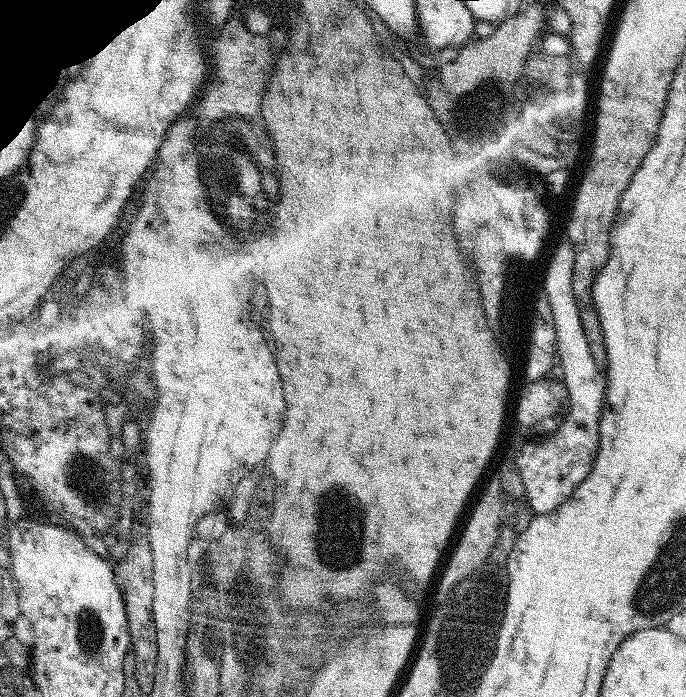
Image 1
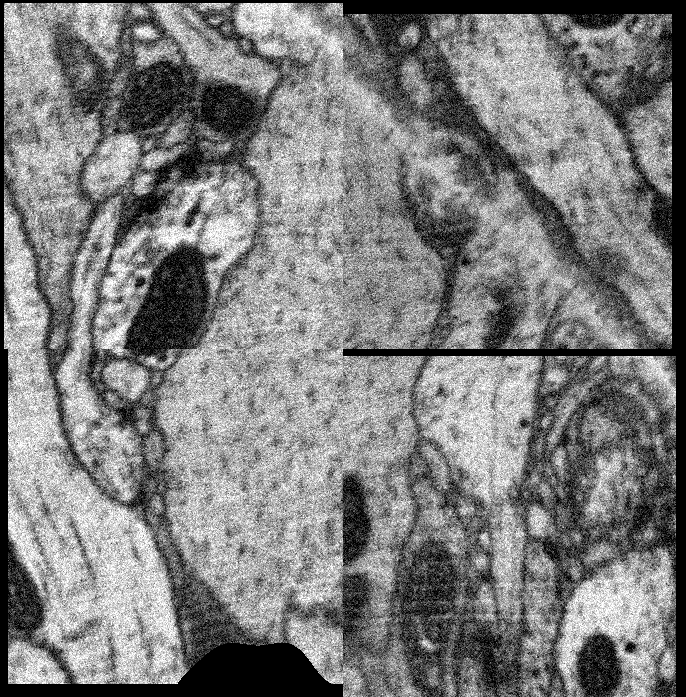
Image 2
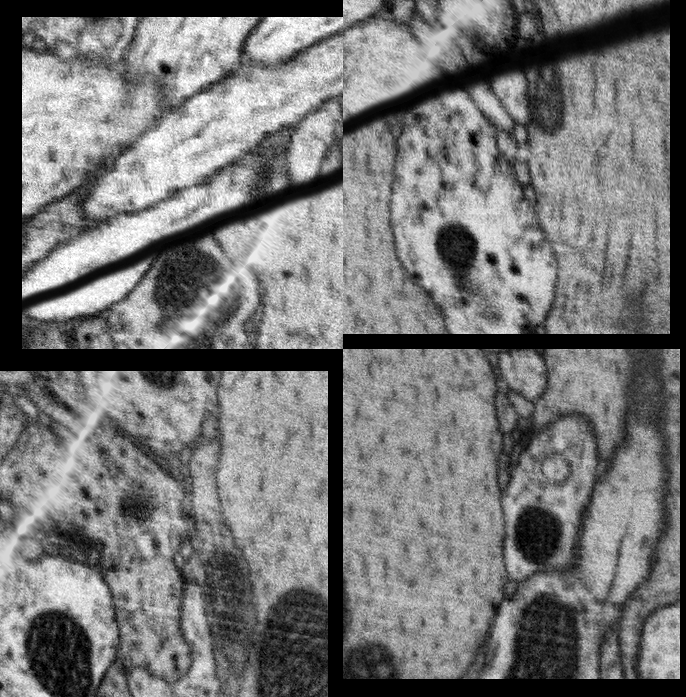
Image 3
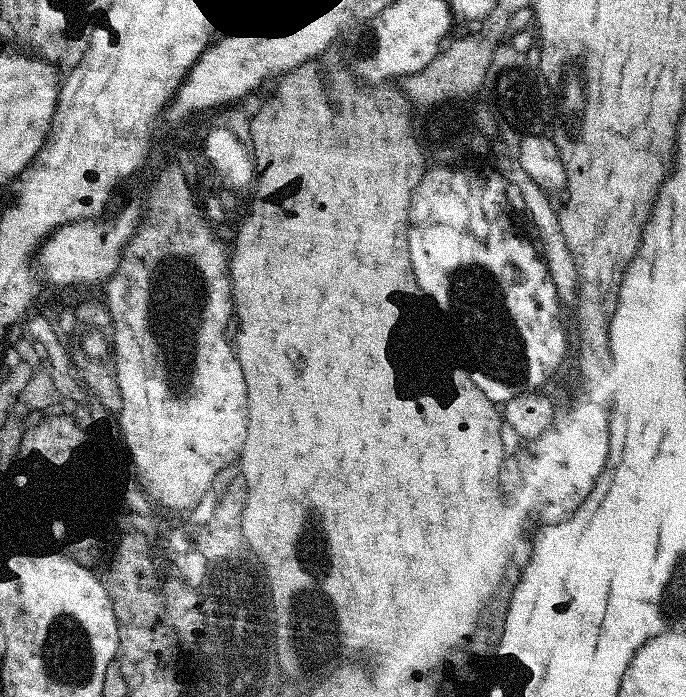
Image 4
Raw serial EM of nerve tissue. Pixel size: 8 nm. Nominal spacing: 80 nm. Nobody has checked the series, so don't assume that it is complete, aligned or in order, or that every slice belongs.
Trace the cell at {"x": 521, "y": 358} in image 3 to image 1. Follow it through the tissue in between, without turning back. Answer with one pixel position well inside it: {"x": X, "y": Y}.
{"x": 533, "y": 402}

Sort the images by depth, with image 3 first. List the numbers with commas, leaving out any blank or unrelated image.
3, 4, 2, 1

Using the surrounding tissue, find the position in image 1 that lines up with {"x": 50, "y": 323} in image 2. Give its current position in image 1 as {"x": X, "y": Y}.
{"x": 599, "y": 307}

